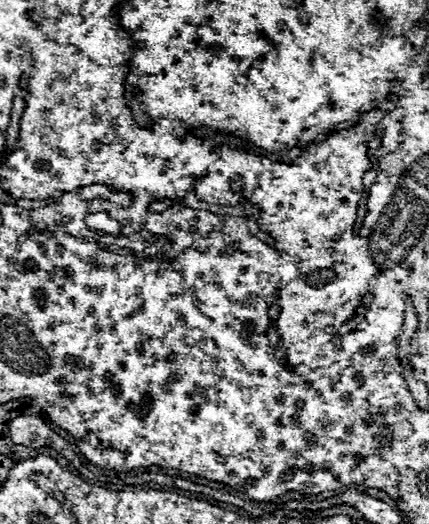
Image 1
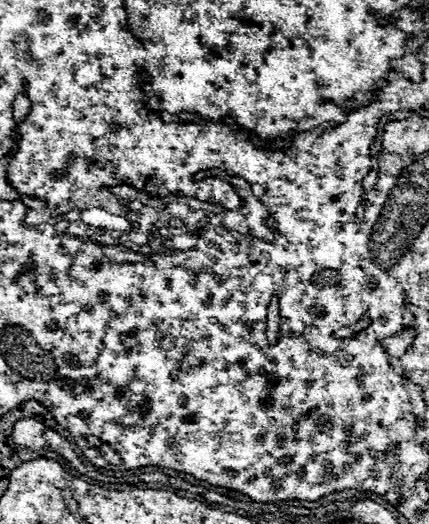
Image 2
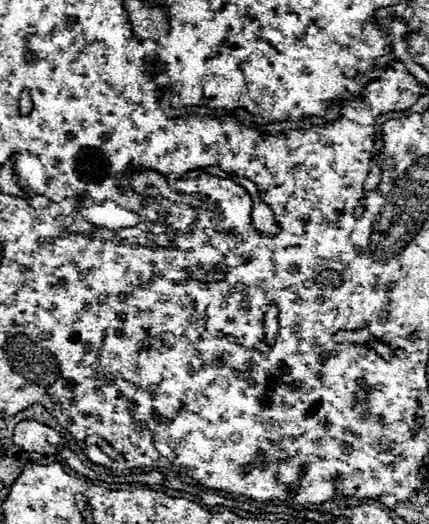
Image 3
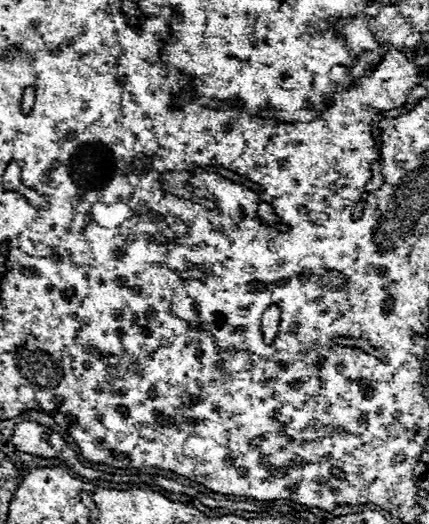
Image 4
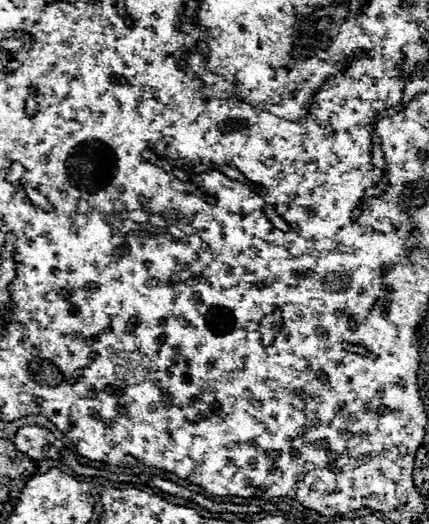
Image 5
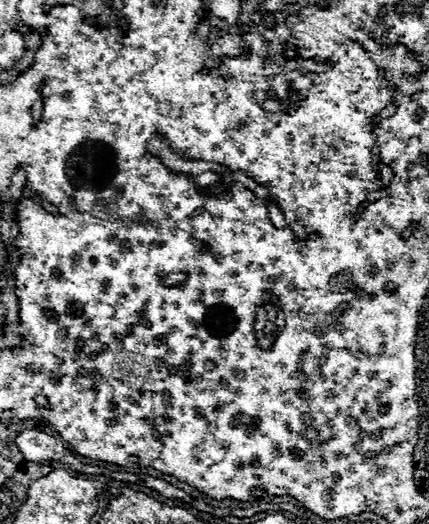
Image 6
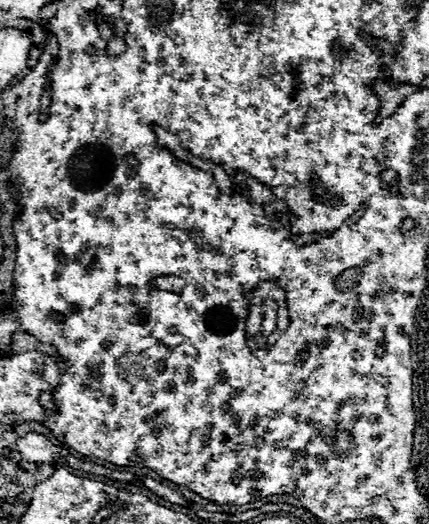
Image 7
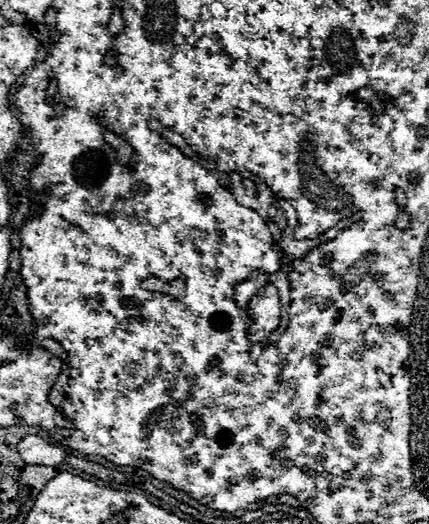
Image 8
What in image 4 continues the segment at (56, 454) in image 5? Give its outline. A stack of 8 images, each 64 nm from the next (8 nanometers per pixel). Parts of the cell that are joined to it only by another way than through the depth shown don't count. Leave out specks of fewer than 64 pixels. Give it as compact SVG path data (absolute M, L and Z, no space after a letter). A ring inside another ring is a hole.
M20 422L14 430L12 444L20 452L44 456L44 458L57 456L56 458L62 460L62 456L68 456L68 454L74 454L75 452L68 443L62 444L62 438L60 438L58 432L46 428L38 422Z

